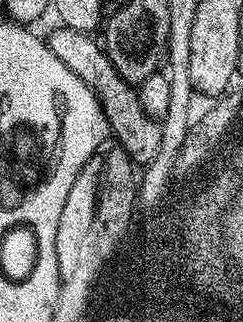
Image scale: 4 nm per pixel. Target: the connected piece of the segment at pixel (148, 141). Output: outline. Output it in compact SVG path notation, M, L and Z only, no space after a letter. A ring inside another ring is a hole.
M62 24L56 27L51 35L46 35L47 47L53 52L53 56L57 56L57 60L61 60L61 64L65 64L65 68L69 68L69 72L77 72L77 76L81 76L85 85L95 93L107 117L110 137L131 157L132 162L154 163L160 157L159 146L163 143L163 132L160 123L150 118L141 108L138 89L118 74L107 51L98 41L95 43L91 39L94 37L90 33Z

